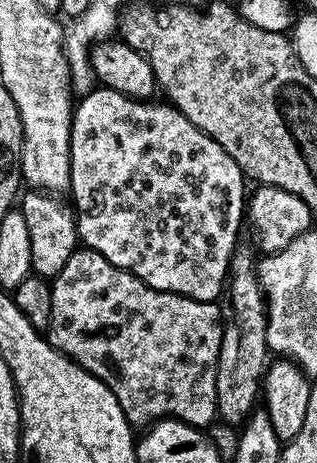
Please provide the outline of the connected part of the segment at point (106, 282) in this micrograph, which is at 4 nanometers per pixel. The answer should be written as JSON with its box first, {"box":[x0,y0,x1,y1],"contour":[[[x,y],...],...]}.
{"box":[47,246,223,430],"contour":[[[84,246],[78,247],[76,252],[71,254],[67,266],[59,270],[59,274],[54,276],[52,281],[53,293],[51,294],[51,322],[47,329],[47,339],[55,350],[62,352],[64,356],[74,360],[80,368],[90,372],[95,378],[99,378],[115,394],[123,414],[127,418],[130,426],[137,430],[144,430],[150,424],[155,424],[159,420],[181,420],[184,424],[189,424],[193,428],[202,430],[208,429],[208,424],[212,420],[218,419],[217,399],[215,398],[215,370],[219,362],[219,346],[223,338],[223,312],[216,303],[208,300],[192,300],[186,296],[180,296],[174,292],[160,292],[151,286],[147,286],[138,278],[132,276],[127,270],[117,268],[103,254],[94,252],[92,248]]]}

